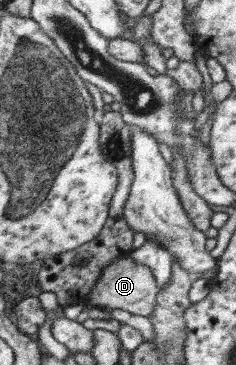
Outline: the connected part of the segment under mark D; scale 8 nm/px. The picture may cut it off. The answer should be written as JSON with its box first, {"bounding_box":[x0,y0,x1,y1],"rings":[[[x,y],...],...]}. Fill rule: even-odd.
{"bounding_box":[87,254,158,318],"rings":[[[130,254],[118,256],[98,277],[87,295],[87,304],[109,309],[123,309],[132,315],[141,315],[148,318],[155,304],[158,293],[157,283],[150,269],[138,265],[130,259]]]}

